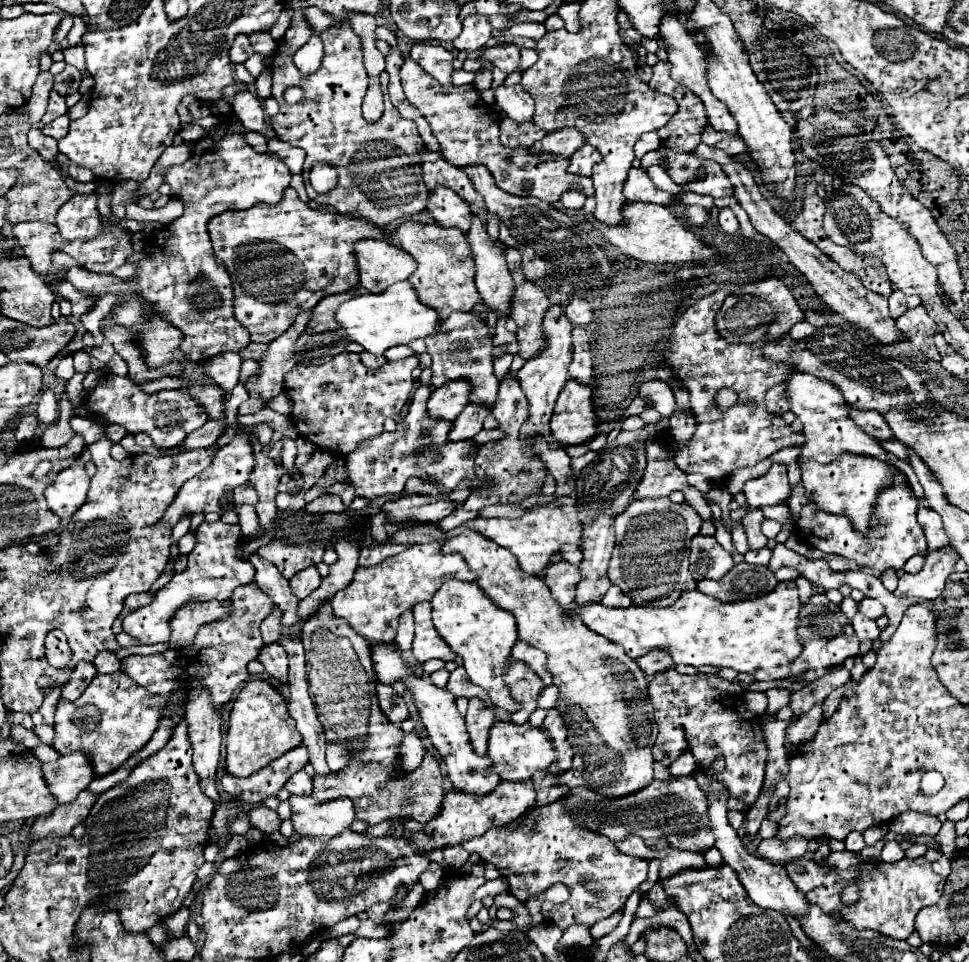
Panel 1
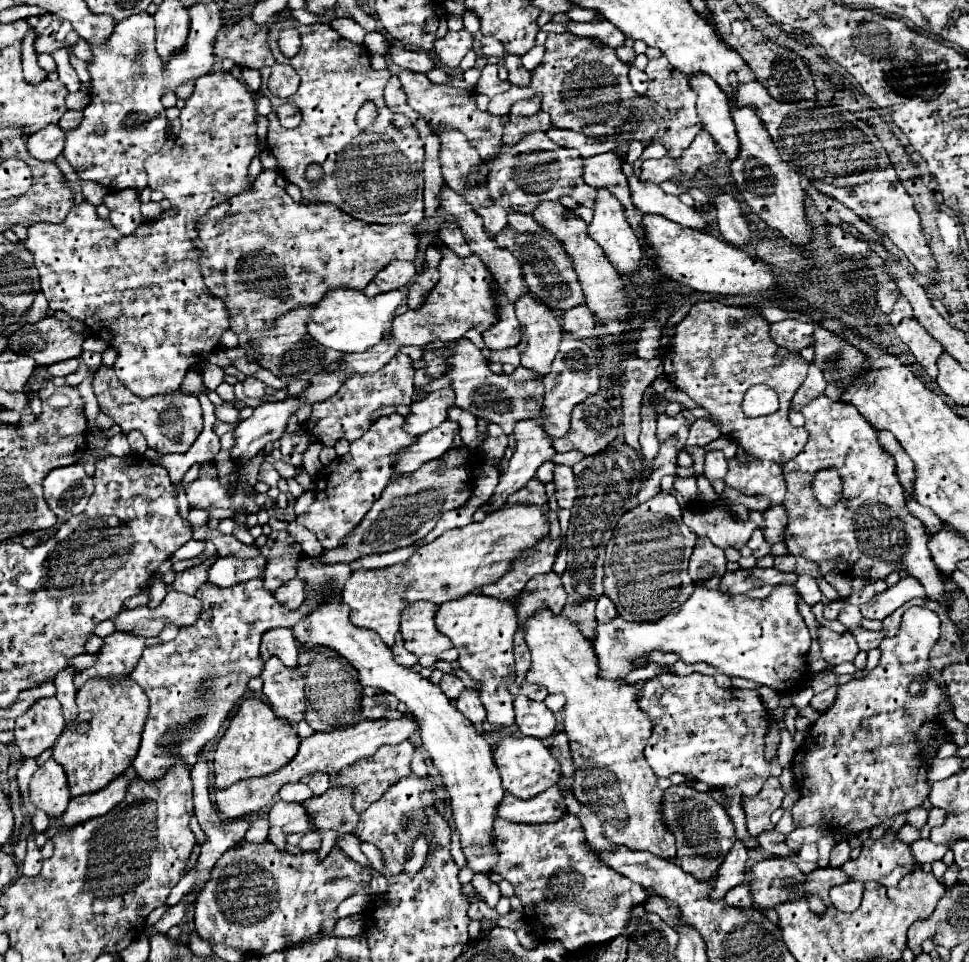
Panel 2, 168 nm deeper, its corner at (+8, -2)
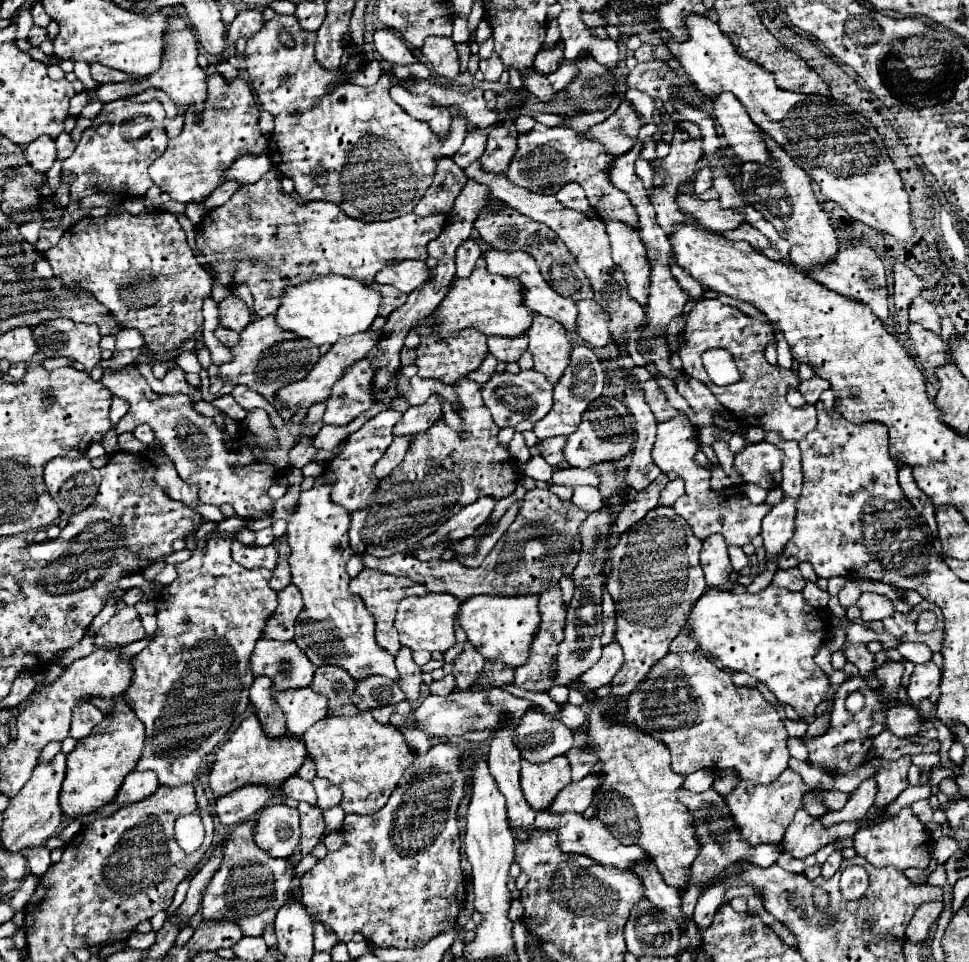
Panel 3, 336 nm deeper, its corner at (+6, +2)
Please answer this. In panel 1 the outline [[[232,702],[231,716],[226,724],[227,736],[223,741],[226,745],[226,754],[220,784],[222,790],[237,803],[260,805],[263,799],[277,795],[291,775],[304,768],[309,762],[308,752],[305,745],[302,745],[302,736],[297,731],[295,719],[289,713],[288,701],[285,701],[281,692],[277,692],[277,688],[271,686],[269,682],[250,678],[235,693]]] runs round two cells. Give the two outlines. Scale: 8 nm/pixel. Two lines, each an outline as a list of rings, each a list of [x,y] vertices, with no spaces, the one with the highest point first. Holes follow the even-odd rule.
[[[250,678],[232,699],[231,716],[226,724],[227,736],[223,741],[226,754],[222,768],[233,776],[247,777],[265,768],[285,752],[302,745],[302,736],[289,713],[288,701],[265,680]]]
[[[299,745],[247,777],[233,776],[221,770],[220,784],[237,803],[260,805],[263,799],[277,795],[291,775],[302,770],[308,762],[305,745]]]

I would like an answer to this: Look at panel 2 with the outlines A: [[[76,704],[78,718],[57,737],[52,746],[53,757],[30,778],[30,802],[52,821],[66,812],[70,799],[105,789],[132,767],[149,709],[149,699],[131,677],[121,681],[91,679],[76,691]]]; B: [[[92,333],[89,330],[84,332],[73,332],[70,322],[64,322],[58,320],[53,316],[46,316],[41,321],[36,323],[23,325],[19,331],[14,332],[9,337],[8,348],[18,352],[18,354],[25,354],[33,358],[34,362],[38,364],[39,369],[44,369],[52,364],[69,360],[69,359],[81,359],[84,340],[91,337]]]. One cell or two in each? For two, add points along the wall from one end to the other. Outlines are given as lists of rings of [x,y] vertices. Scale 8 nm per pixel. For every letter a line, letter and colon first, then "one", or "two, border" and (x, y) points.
A: two, border (52, 758), (64, 771), (70, 798)
B: one

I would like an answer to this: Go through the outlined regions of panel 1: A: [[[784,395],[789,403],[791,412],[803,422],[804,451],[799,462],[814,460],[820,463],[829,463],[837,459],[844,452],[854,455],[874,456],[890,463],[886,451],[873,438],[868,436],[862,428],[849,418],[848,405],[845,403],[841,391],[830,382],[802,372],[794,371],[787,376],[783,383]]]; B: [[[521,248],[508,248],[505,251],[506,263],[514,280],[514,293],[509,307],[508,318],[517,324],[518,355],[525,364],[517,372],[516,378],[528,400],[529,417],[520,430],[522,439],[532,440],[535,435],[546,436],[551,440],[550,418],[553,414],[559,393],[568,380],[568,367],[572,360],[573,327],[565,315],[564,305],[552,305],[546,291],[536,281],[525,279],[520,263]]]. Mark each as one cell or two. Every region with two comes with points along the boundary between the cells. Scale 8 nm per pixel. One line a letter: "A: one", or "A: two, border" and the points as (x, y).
A: one
B: two, border (551, 304), (544, 311), (541, 321), (542, 347), (526, 361)

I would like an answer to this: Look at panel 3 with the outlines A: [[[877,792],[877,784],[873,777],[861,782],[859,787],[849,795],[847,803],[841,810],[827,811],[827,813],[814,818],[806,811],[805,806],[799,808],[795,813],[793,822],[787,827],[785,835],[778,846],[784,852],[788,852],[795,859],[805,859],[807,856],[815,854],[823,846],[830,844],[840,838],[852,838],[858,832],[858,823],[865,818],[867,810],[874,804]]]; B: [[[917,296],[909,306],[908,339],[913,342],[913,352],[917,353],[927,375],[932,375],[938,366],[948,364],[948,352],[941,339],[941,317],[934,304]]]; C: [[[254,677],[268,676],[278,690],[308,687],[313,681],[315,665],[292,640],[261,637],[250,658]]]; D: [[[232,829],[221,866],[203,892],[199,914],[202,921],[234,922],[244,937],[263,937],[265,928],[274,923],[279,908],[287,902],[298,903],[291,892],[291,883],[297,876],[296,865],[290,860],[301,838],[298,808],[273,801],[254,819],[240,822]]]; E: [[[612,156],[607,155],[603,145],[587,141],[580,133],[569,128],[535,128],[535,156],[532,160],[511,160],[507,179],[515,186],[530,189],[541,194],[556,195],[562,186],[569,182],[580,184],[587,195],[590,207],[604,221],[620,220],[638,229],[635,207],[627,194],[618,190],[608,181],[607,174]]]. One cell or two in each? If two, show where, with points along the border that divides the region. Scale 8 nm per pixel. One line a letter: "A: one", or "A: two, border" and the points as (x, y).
A: two, border (816, 818), (826, 826), (841, 821), (853, 820), (858, 822)
B: two, border (911, 322), (920, 323), (925, 328), (939, 335)
C: one
D: two, border (254, 819), (254, 841), (275, 857), (289, 858)
E: one

